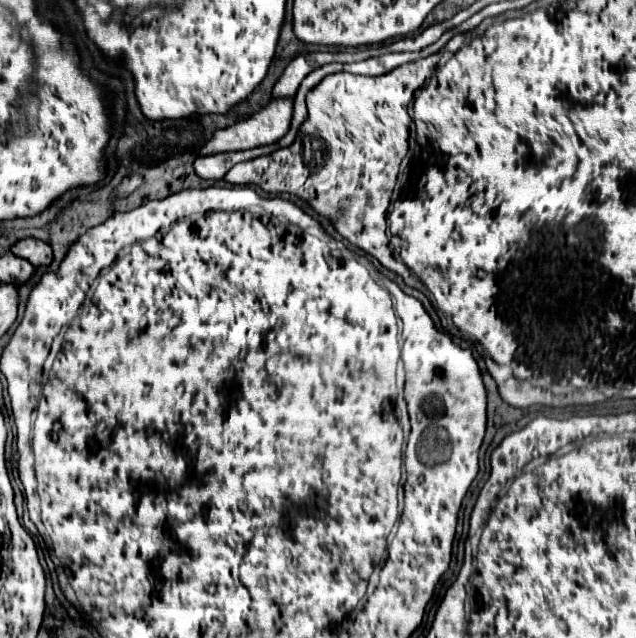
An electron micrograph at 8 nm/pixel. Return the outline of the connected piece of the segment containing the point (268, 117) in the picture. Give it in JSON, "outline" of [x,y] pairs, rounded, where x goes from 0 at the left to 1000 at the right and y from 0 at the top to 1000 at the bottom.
{"outline":[[[428,155],[412,174],[406,174],[403,180],[384,187],[381,193],[368,193],[349,205],[340,205],[333,212],[333,218],[318,230],[314,246],[333,243],[333,240],[352,240],[352,237],[381,237],[381,234],[399,234],[409,227],[425,227],[434,224],[437,218],[443,218],[450,212],[450,205],[456,202],[456,180],[462,174],[459,155]]]}

